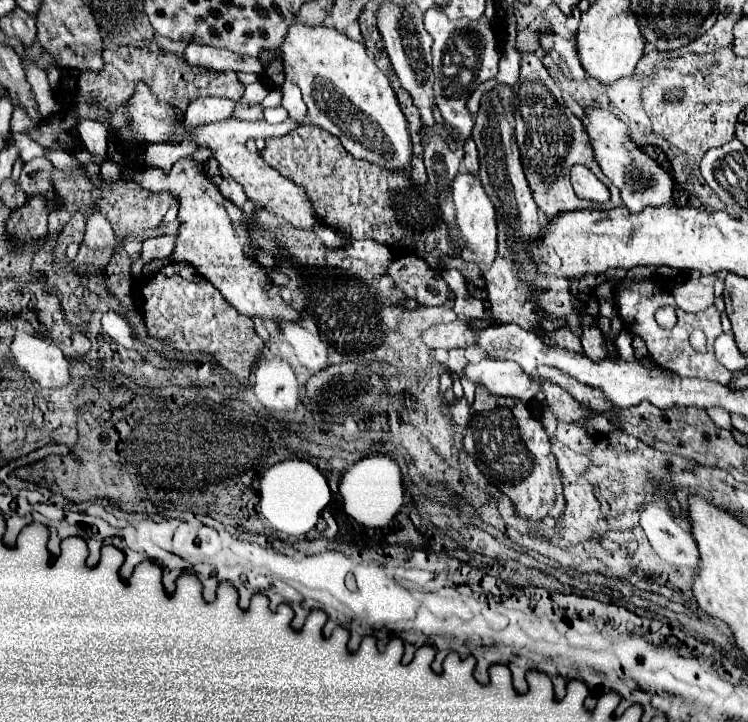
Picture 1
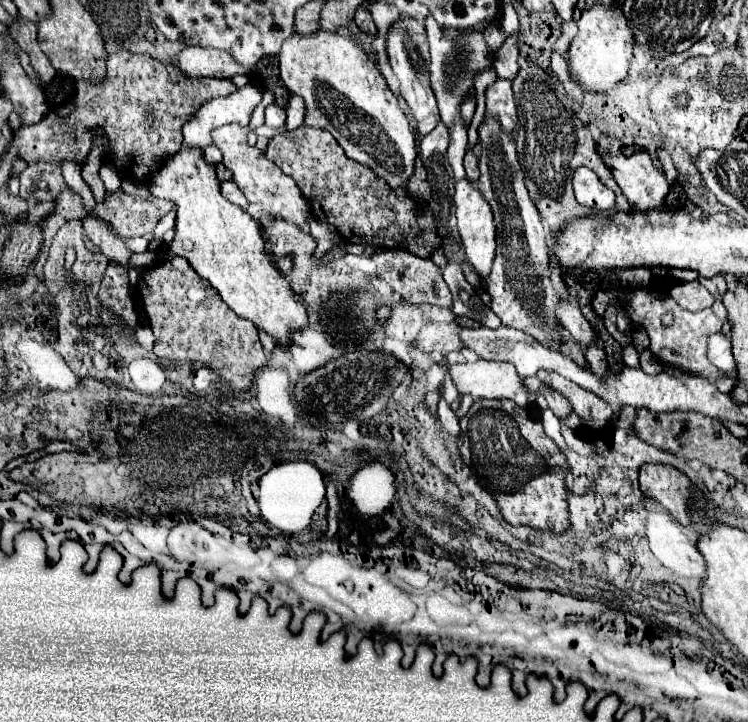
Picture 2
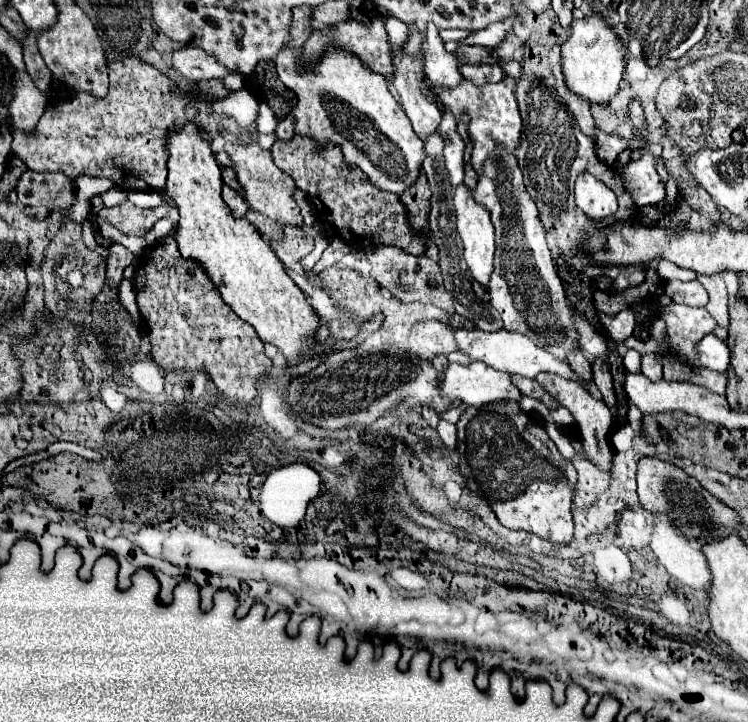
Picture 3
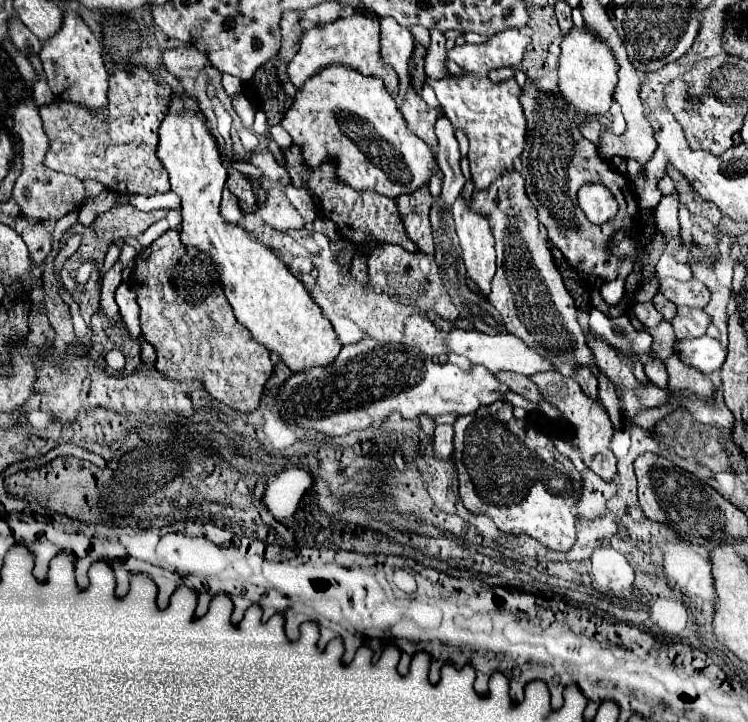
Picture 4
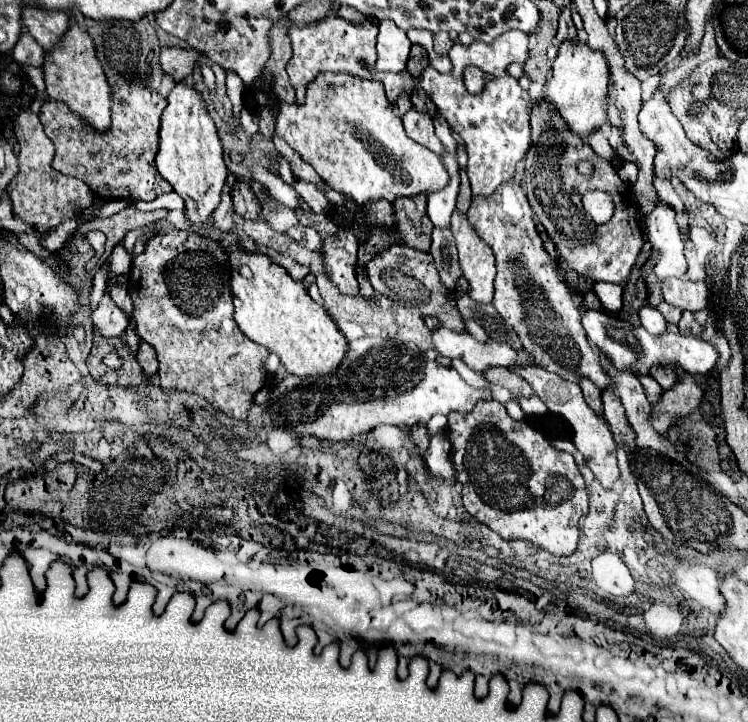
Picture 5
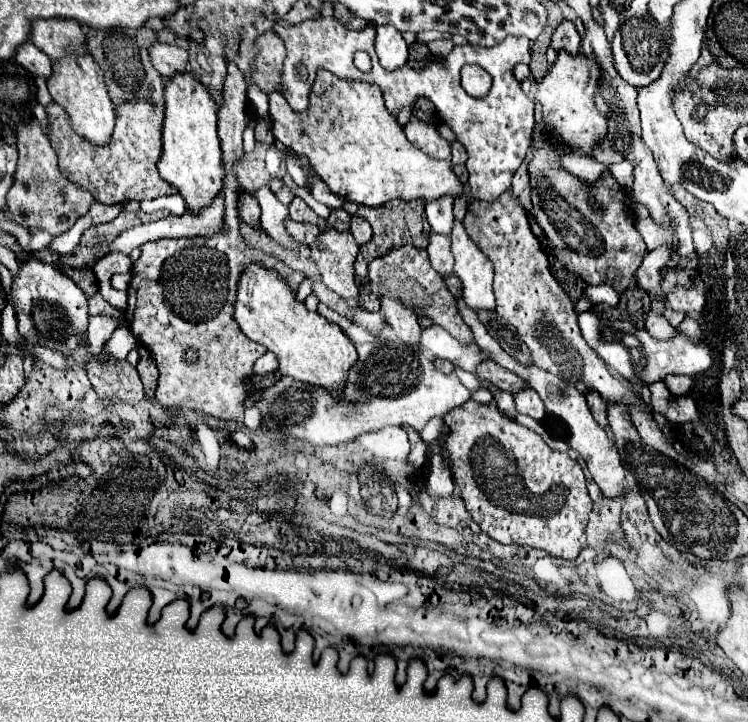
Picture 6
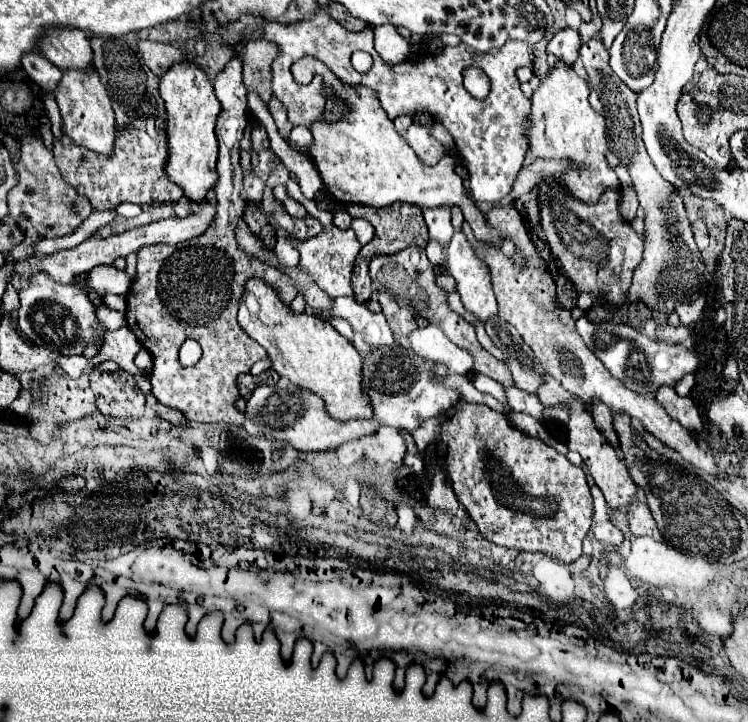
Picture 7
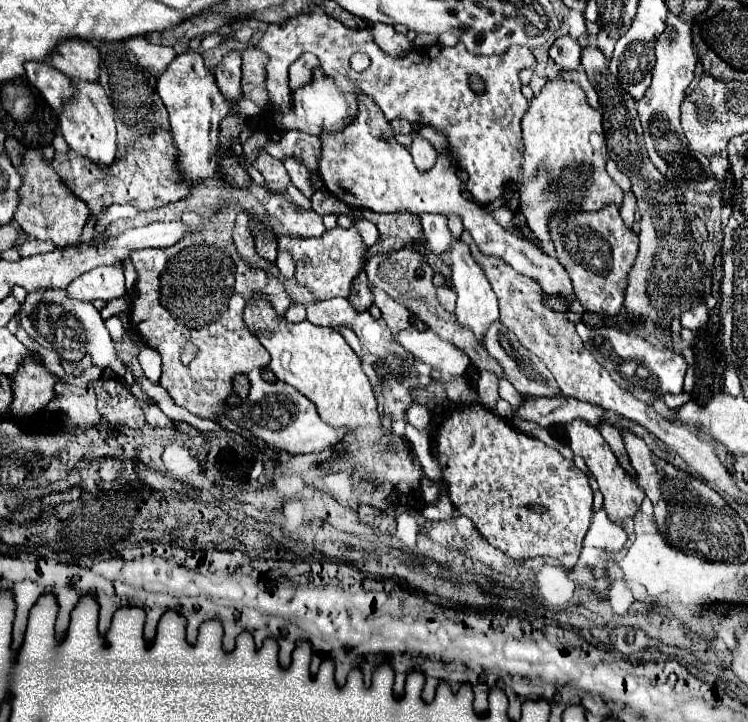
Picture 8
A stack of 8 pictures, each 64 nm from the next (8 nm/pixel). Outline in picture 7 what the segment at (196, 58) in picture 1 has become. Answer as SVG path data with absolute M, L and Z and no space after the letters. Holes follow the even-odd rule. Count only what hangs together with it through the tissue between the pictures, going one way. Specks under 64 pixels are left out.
M138 40L138 52L142 60L146 62L146 66L156 76L162 76L172 64L184 58L184 54L172 44L160 44L160 42L150 42L150 40Z

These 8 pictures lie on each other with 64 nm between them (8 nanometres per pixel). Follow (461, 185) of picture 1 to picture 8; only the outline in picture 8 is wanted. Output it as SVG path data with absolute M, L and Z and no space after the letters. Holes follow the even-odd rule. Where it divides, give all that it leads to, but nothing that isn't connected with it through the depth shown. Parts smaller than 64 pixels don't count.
M462 240L454 242L454 246L452 246L452 280L454 280L454 290L458 294L456 322L462 328L470 328L474 332L476 340L482 344L488 328L498 320L498 300L496 300L496 294L492 292L484 272L472 260L472 256L468 252L468 246Z

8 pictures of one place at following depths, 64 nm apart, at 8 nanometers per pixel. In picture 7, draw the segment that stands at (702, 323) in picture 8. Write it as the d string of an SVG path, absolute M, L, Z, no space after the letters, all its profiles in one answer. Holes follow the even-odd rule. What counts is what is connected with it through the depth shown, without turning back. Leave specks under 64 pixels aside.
M698 298L692 304L684 304L684 302L676 304L676 314L680 316L680 322L684 326L694 326L700 320L702 312L704 312L704 298Z

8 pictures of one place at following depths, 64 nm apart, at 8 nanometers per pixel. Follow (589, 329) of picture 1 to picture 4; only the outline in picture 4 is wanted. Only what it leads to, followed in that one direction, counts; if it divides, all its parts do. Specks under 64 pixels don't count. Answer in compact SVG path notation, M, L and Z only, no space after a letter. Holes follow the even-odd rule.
M600 374L598 378L598 396L600 396L600 402L604 404L610 420L612 420L612 426L616 430L622 428L622 412L620 412L620 400L618 400L618 394L616 394L616 388L614 384L608 380L608 376Z

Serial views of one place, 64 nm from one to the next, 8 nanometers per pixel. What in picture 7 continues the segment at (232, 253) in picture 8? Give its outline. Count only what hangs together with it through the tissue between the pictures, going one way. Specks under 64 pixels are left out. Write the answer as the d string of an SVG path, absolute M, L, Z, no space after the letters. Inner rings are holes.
M234 56L222 72L216 74L214 78L214 90L216 96L222 104L222 114L218 116L218 124L216 124L216 136L220 142L220 154L218 154L218 182L214 186L216 192L216 216L212 220L212 226L186 242L168 246L168 244L154 244L154 246L146 246L138 250L138 272L136 272L136 280L130 288L128 294L128 312L126 312L126 322L128 328L136 334L136 338L140 340L140 344L154 356L154 370L150 374L150 382L152 382L152 394L158 398L160 404L176 408L180 412L186 414L188 420L194 422L228 422L228 424L244 424L244 414L240 414L234 408L234 402L238 398L238 388L236 388L236 378L242 372L250 372L250 368L266 358L266 350L252 340L238 324L236 314L238 314L238 306L242 302L242 296L246 292L244 282L248 282L248 278L258 276L260 280L265 280L272 284L272 288L276 288L278 298L282 300L284 306L288 306L294 298L296 298L298 290L295 281L291 280L282 269L274 268L268 264L262 264L260 260L244 254L242 250L238 250L236 238L234 238L234 228L238 218L244 214L246 210L246 202L242 198L242 168L240 168L240 140L244 134L244 128L248 124L246 120L246 88L242 84L242 64L240 64L240 56ZM186 338L194 338L200 346L202 346L202 358L190 366L184 368L178 362L178 350L182 346L182 342Z

